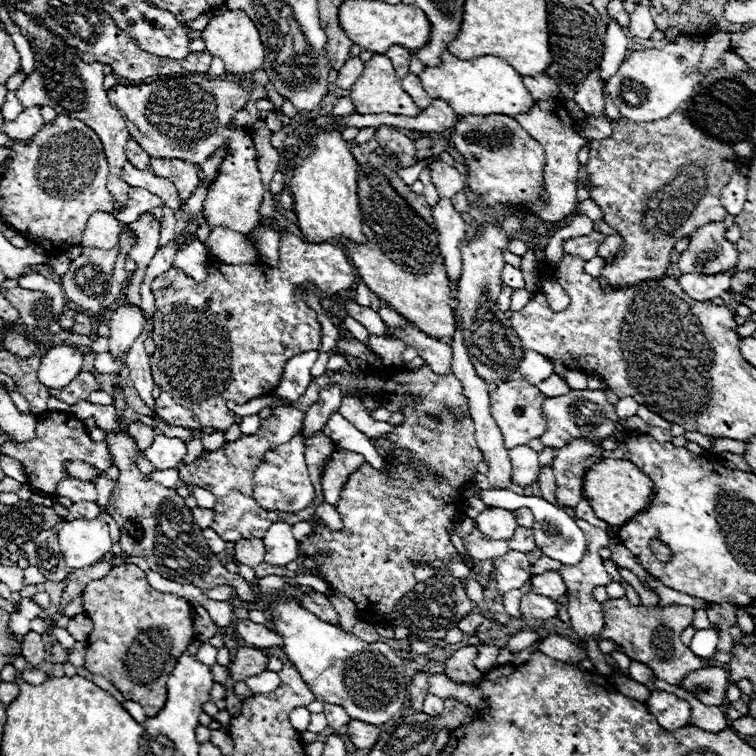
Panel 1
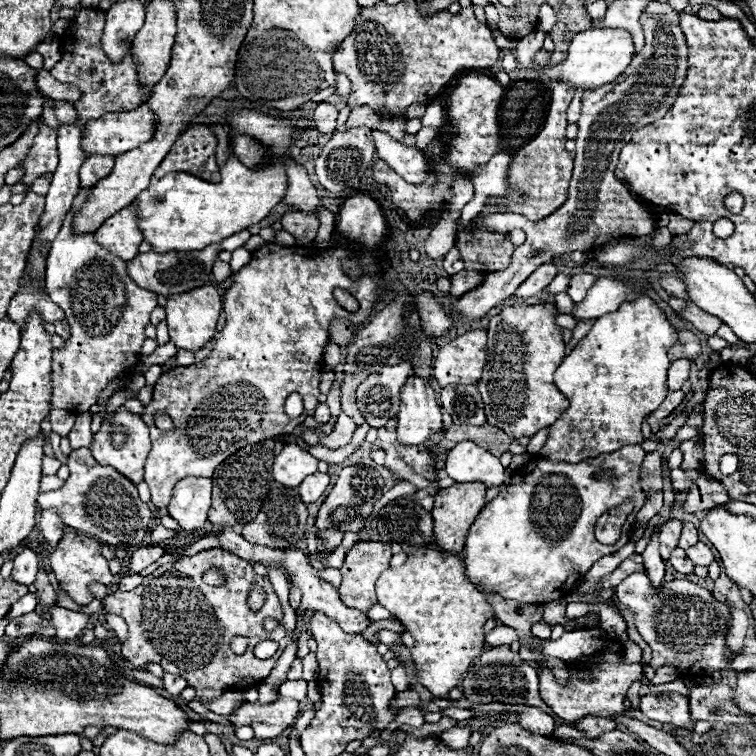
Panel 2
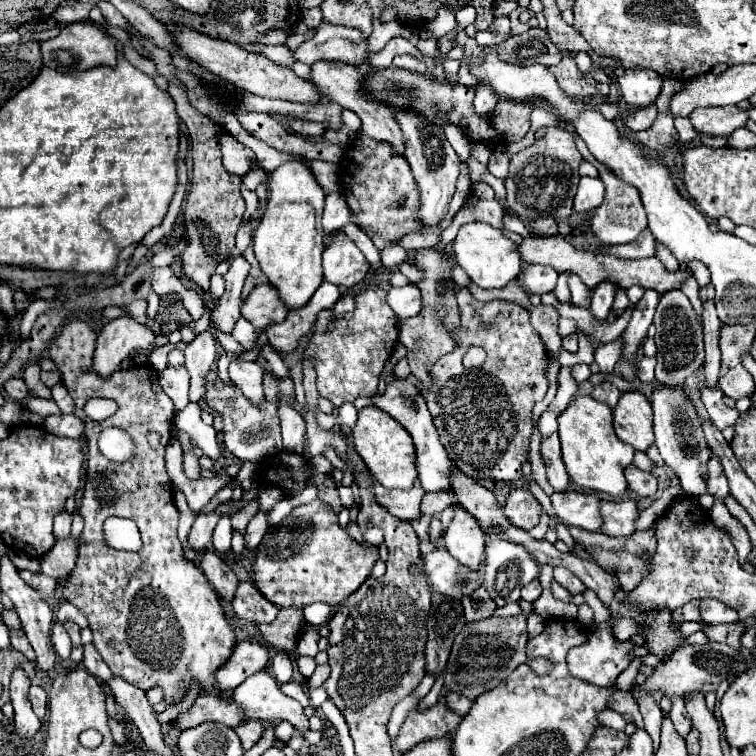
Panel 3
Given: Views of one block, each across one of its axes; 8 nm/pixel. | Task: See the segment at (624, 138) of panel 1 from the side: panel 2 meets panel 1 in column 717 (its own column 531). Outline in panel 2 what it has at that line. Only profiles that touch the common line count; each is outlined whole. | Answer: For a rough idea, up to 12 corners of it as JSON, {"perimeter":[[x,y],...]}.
{"perimeter":[[556,84],[546,122],[512,156],[516,204],[490,196],[502,212],[550,216],[568,198],[574,158],[564,148],[574,88]]}

